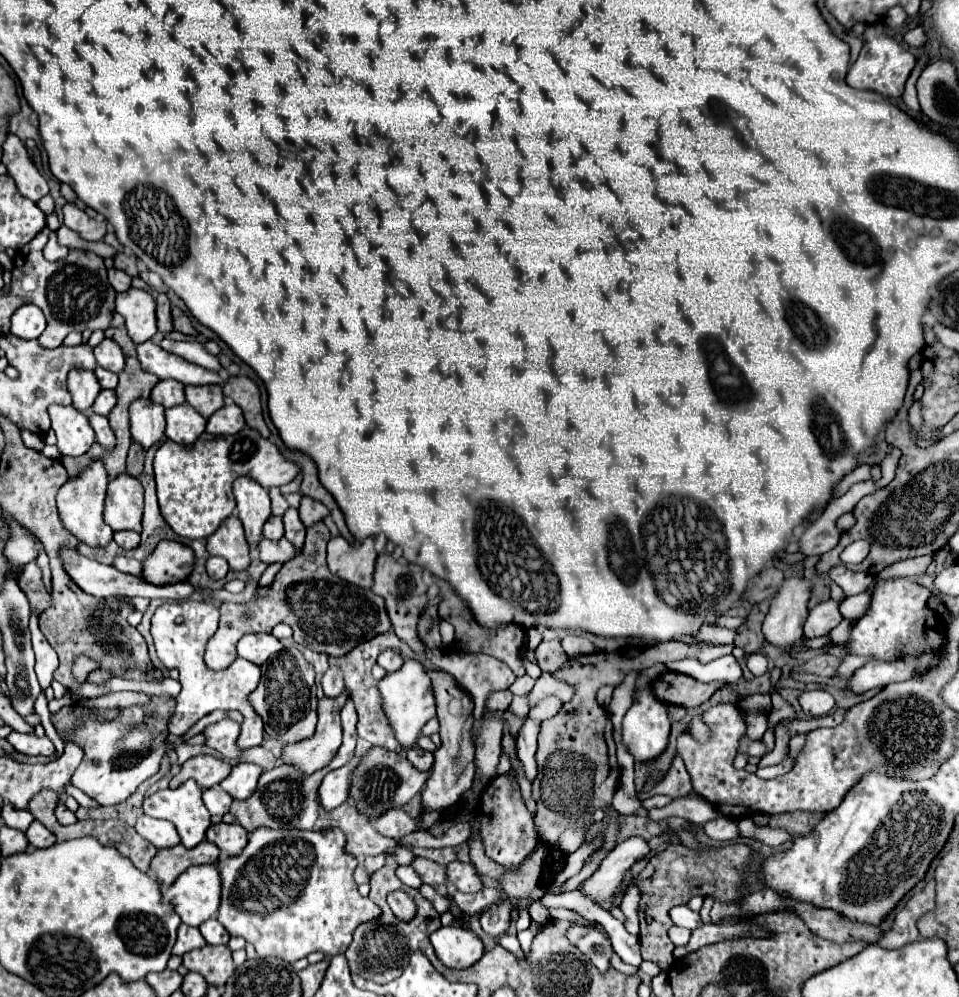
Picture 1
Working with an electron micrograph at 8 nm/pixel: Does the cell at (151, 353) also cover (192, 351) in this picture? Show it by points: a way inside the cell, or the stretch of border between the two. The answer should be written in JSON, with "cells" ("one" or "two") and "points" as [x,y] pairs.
{"cells":"two","points":[[160,345],[166,352],[176,354],[176,356],[192,362],[192,364],[202,366],[202,368],[207,368],[214,372],[220,372]]}

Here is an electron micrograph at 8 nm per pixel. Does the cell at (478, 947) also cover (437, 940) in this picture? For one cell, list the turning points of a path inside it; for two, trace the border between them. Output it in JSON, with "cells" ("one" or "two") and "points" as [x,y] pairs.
{"cells":"one","points":[[453,945]]}

